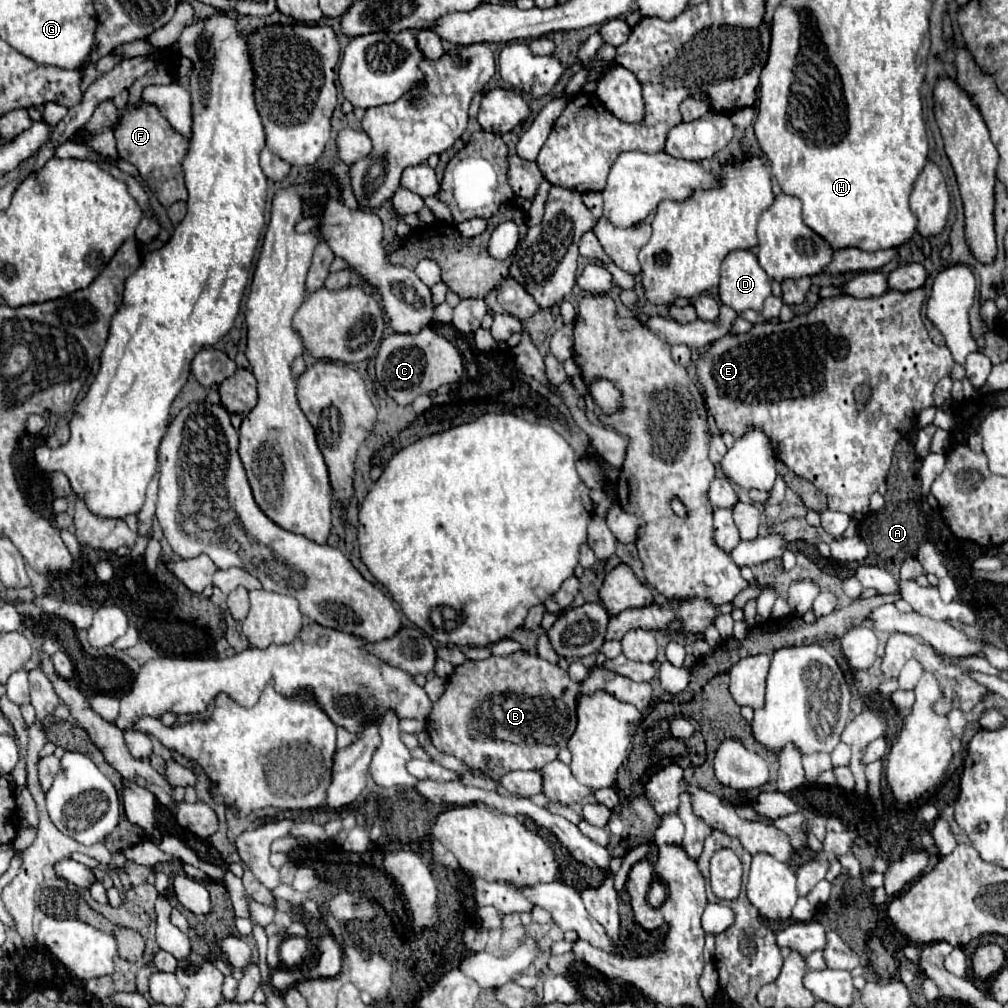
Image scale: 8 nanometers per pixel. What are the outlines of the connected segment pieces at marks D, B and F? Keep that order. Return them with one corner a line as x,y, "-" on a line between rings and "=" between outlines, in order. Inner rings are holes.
737,249
723,259
719,297
727,307
733,307
737,313
747,309
761,311
769,295
771,279
761,269
753,251
=
515,651
505,657
491,655
483,661
465,661
453,669
445,693
433,703
433,711
427,717
427,731
437,749
453,753
471,767
491,769
491,777
499,779
501,775
517,769
541,769
557,757
561,747
567,747
577,725
579,695
579,681
573,681
559,665
553,665
529,651
=
163,57
157,67
153,67
149,73
145,73
141,79
137,79
129,87
129,105
121,115
121,125
117,129
117,153
121,159
129,161
137,167
141,177
147,181
149,189
157,195
163,207
169,207
171,203
179,199
187,199
187,189
183,183
183,169
181,161
187,153
187,139
175,131
167,119
159,113
155,105
141,103
141,91
147,85
159,85
159,83
171,83
171,57

